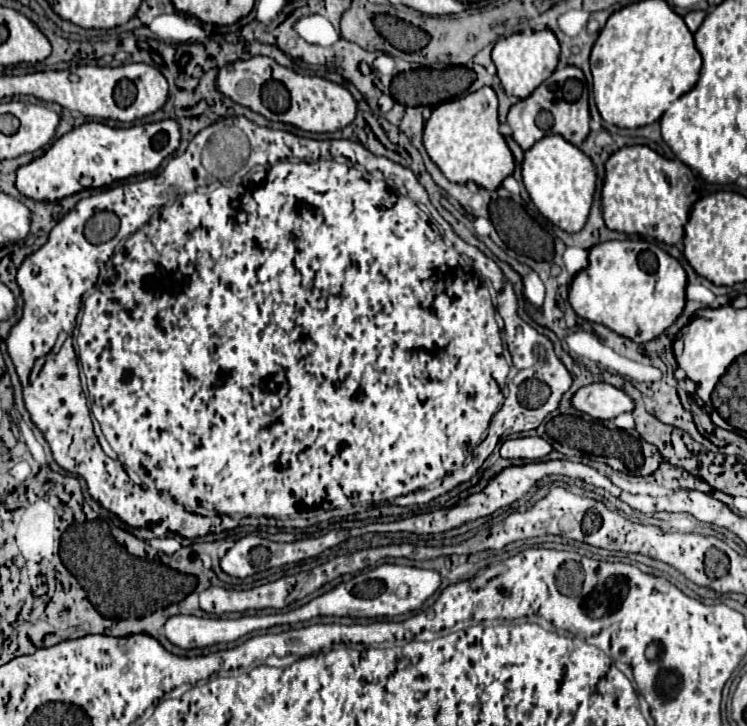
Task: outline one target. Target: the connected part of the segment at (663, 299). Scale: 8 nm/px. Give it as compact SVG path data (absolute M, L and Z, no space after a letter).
M607 240L607 242L599 242L593 248L589 248L587 268L577 272L577 276L573 278L571 288L569 288L569 302L571 302L573 310L581 318L585 318L589 322L603 324L603 326L611 328L613 332L617 332L637 344L649 342L649 340L657 338L659 334L663 334L677 320L677 316L681 314L681 310L685 306L687 276L685 276L685 270L681 268L681 264L655 244L653 244L655 264L651 266L651 272L641 270L639 254L643 250L647 250L649 246L651 244L647 240Z

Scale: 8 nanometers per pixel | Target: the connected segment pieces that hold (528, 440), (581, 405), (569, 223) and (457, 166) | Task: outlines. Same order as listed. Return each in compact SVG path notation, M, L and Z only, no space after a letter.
M523 436L523 438L509 438L501 444L501 458L527 458L537 460L551 452L551 446L547 440L539 436Z
M595 382L579 388L571 398L571 404L579 412L599 420L611 420L617 414L633 410L633 400L621 388L615 388L607 382Z
M549 134L535 142L521 164L523 184L537 210L565 232L579 232L585 226L595 192L595 166L575 144L559 134Z
M489 86L435 106L423 128L423 144L429 158L451 182L475 182L495 190L515 168L513 154L499 132L497 96Z

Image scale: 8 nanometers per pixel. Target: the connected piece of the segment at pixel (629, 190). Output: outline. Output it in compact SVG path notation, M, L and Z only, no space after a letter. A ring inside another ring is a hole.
M649 146L619 148L605 162L601 204L605 224L611 230L651 236L665 244L677 244L683 238L683 226L697 198L699 188L693 170L681 160L667 160L659 156Z

